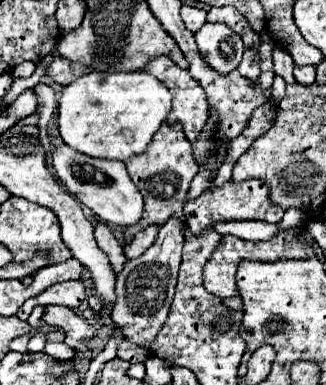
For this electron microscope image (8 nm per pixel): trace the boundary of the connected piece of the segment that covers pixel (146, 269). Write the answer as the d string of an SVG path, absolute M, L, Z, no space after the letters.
M171 217L157 235L157 241L137 259L127 259L121 273L117 273L117 301L113 305L111 319L117 327L123 329L125 337L141 347L147 347L149 341L157 335L157 329L165 323L181 265L181 251L185 243L185 223L179 217Z

